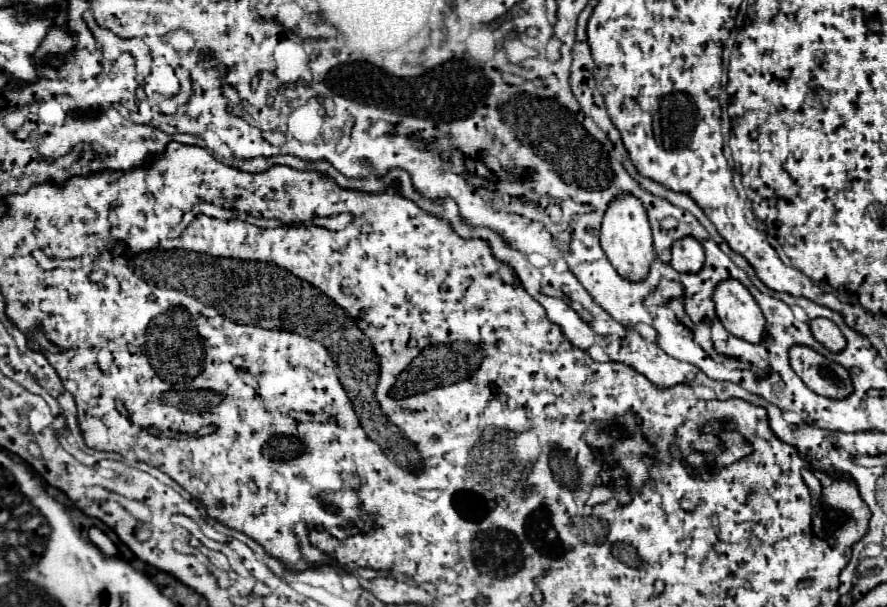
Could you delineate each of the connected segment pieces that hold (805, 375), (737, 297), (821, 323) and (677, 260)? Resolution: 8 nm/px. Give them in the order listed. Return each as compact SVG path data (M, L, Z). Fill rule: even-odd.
M794 345L790 349L790 365L796 375L818 395L844 399L854 391L850 373L842 365L828 361L806 345Z
M734 279L722 281L716 287L714 303L716 315L728 333L748 343L760 343L764 339L766 319L756 305L756 299L742 283Z
M812 319L810 331L818 343L822 343L828 351L842 351L846 347L846 337L830 319Z
M684 237L672 245L672 267L680 273L698 273L704 265L704 247L694 237Z

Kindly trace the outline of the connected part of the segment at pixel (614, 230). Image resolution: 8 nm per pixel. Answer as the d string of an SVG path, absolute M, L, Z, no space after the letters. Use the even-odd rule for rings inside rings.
M620 195L614 199L614 203L610 203L602 221L600 243L608 261L618 271L620 277L628 281L642 281L644 277L648 277L648 269L654 259L652 231L650 231L646 209L634 195Z

